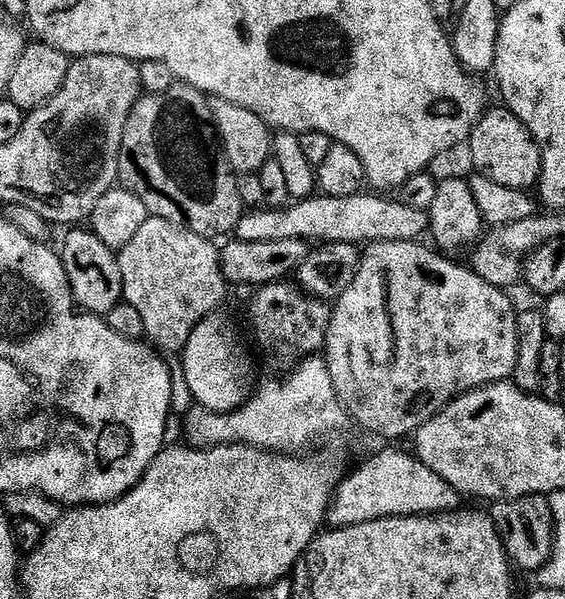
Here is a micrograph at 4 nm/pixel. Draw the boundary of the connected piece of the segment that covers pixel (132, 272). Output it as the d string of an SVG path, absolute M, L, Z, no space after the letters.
M151 215L144 223L144 227L140 227L136 239L132 239L132 243L128 243L128 247L118 253L118 262L124 275L122 295L125 304L140 311L144 318L144 331L149 344L157 347L163 354L181 354L192 339L192 333L207 317L215 316L221 310L218 308L226 301L228 282L222 270L219 246L209 237L196 235L177 220Z

